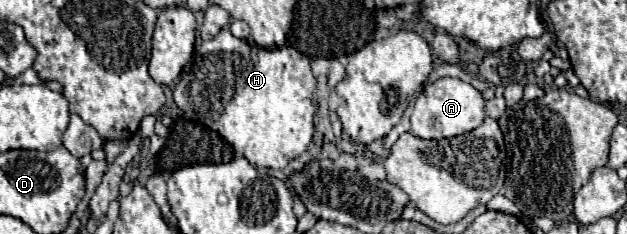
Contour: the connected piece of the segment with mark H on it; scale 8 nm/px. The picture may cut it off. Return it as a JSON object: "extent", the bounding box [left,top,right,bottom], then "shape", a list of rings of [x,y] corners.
{"extent":[174,28,316,170],"shape":[[[222,28],[214,40],[200,44],[194,58],[194,68],[196,70],[186,70],[176,84],[174,102],[182,110],[184,118],[218,132],[250,164],[256,164],[258,168],[284,170],[288,162],[300,156],[312,142],[316,112],[312,94],[316,90],[316,78],[312,76],[310,60],[296,48],[262,48],[248,44],[246,40],[238,40],[230,34],[228,28]]]}

